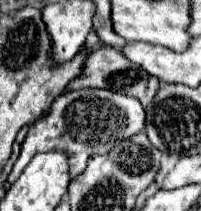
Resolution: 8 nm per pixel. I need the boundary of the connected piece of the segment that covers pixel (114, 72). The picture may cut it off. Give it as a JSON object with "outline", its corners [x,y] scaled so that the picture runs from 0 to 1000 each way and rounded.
{"outline":[[[512,218],[512,227],[483,227],[473,246],[453,246],[433,265],[403,351],[343,389],[323,436],[413,427],[413,417],[532,417],[532,427],[562,427],[562,436],[662,455],[711,502],[731,502],[761,474],[771,427],[791,427],[791,379],[771,379],[771,360],[731,360],[731,341],[711,341],[711,322],[692,322],[682,303],[652,303],[592,237]]]}

